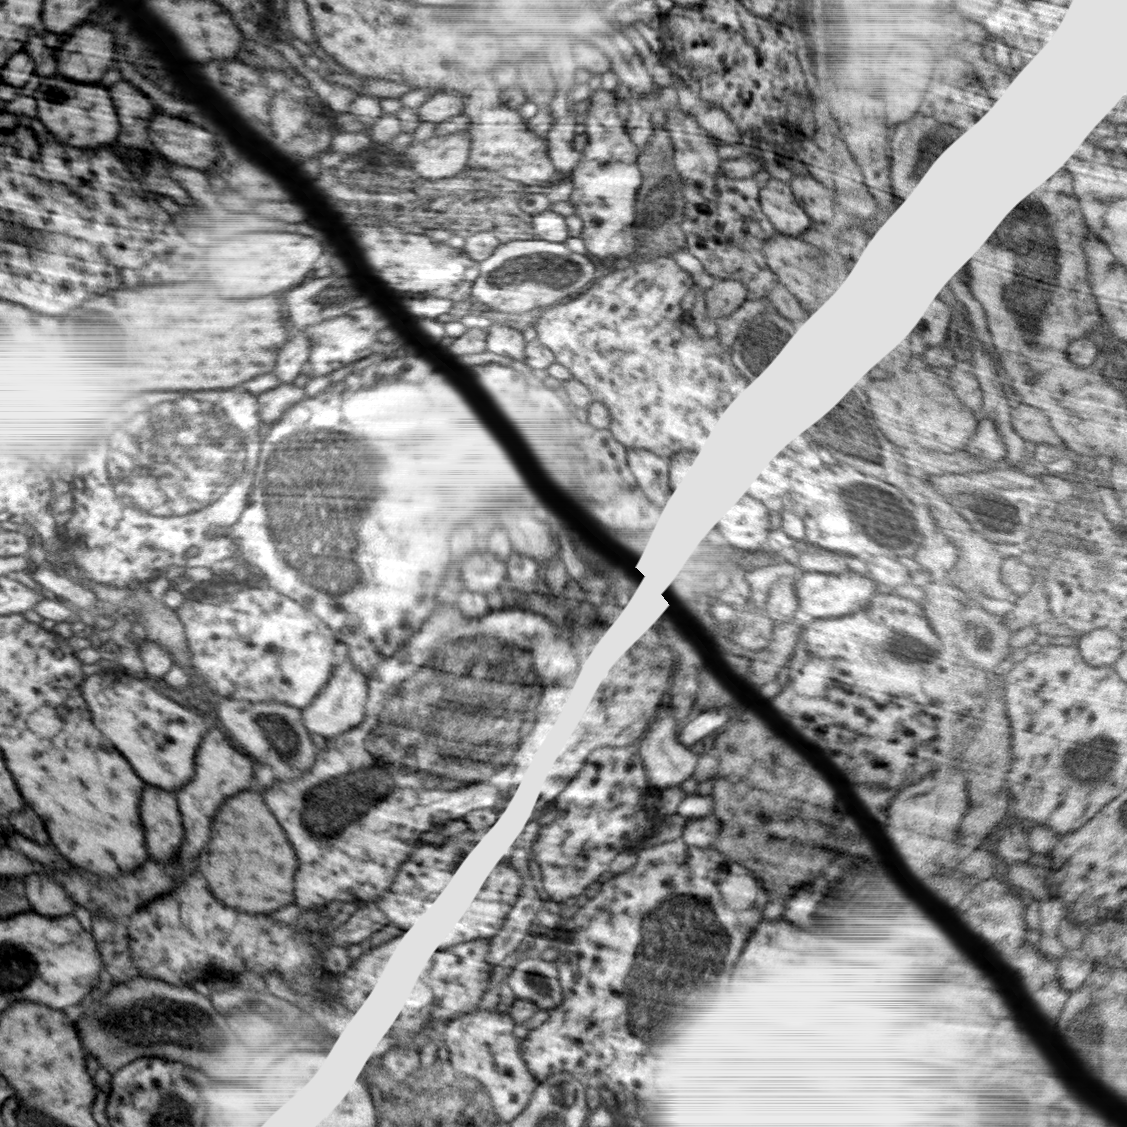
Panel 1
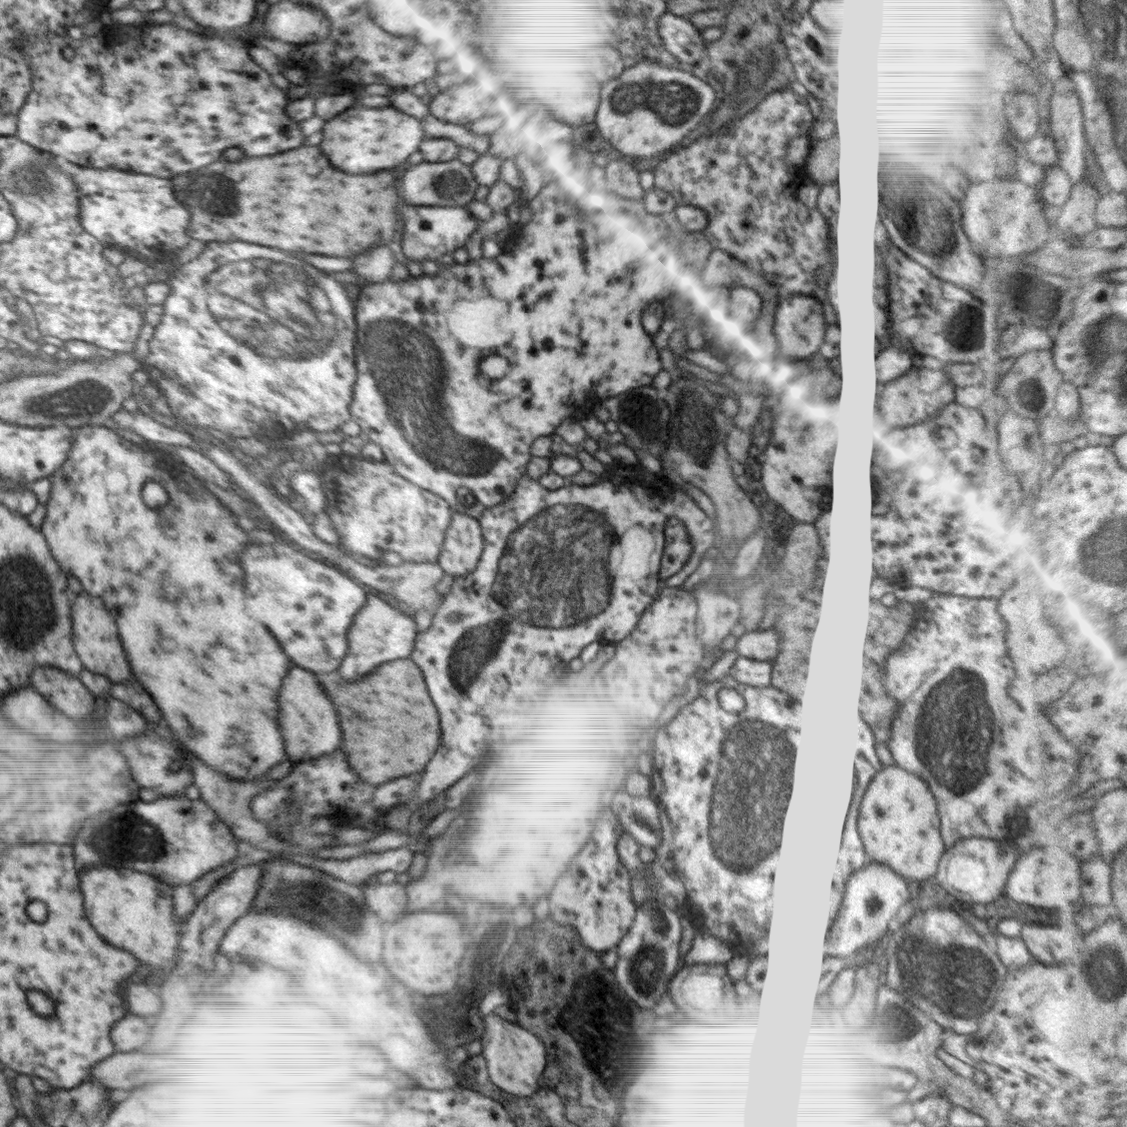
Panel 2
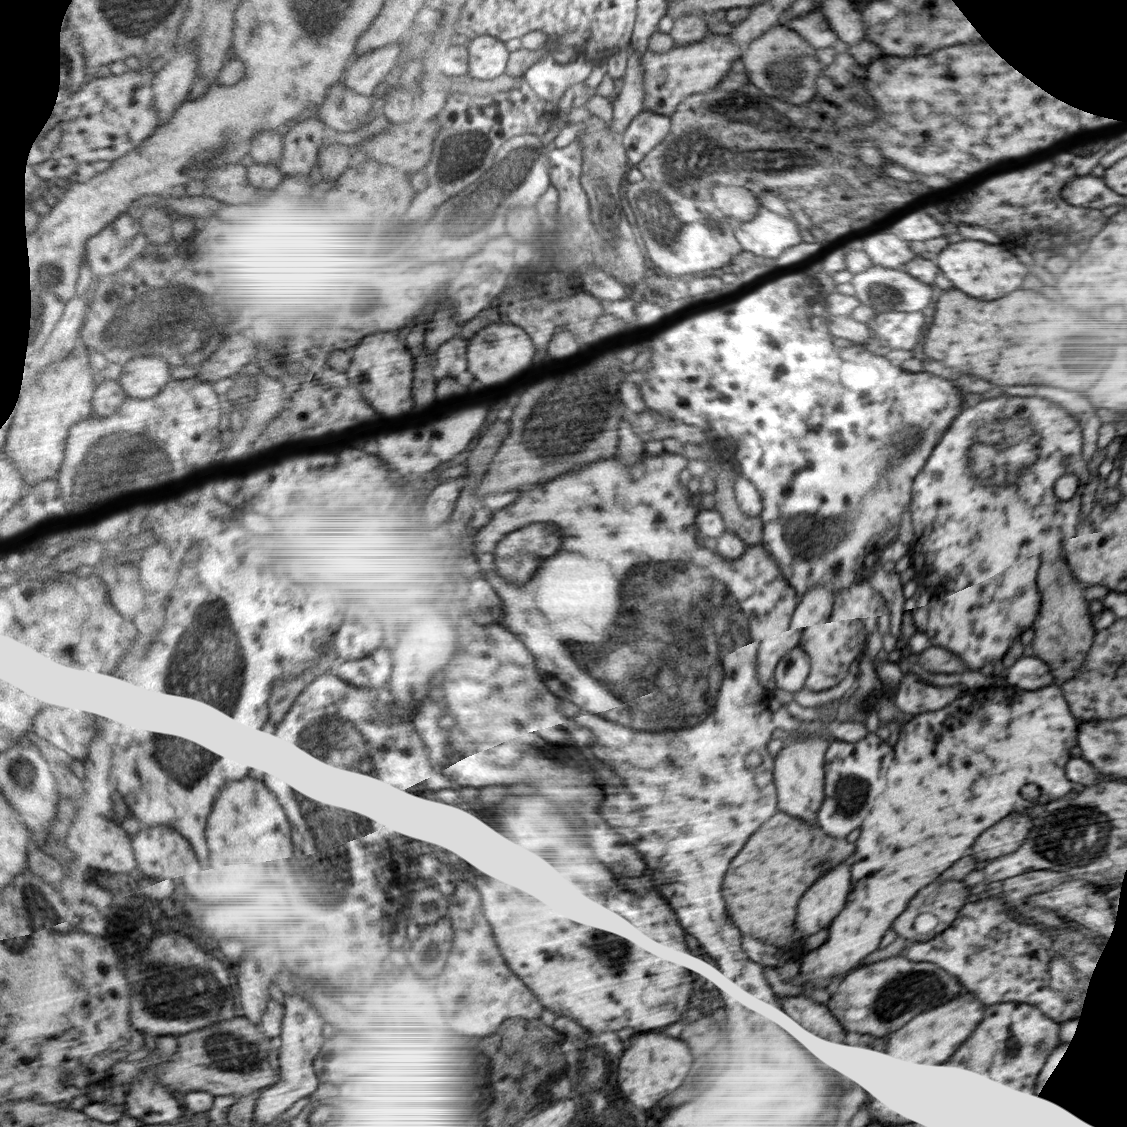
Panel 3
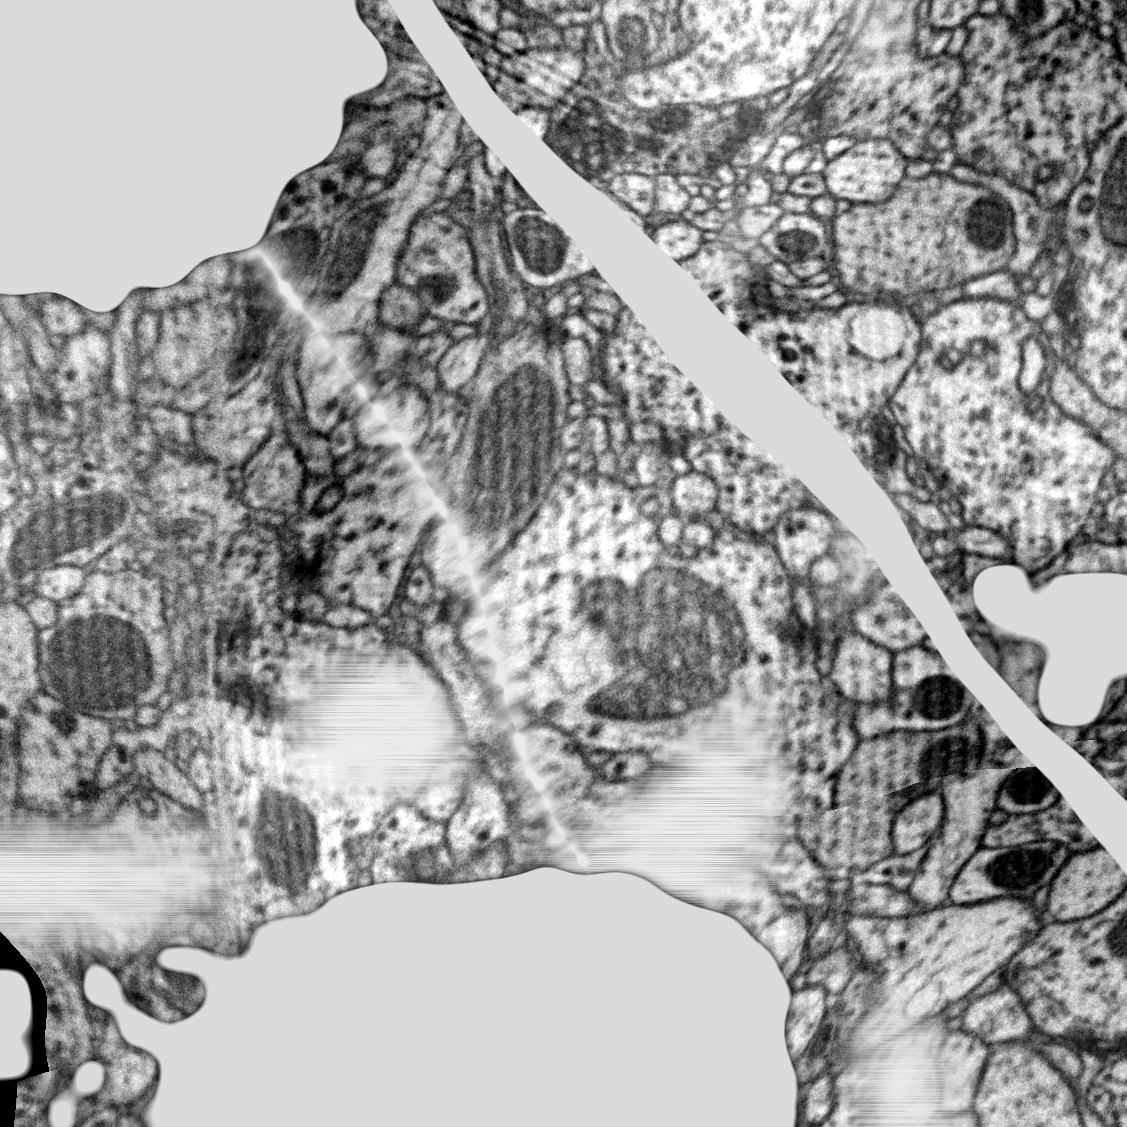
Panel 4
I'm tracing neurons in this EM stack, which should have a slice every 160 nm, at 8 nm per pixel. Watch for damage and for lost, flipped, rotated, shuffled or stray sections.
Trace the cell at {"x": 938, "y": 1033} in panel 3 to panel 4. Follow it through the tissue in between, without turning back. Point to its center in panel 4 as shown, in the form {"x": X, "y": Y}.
{"x": 1092, "y": 879}

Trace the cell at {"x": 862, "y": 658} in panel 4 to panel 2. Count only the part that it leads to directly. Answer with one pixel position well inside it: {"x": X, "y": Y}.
{"x": 384, "y": 633}

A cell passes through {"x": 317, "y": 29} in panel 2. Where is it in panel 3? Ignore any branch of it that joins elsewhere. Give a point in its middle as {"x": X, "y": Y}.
{"x": 1088, "y": 192}

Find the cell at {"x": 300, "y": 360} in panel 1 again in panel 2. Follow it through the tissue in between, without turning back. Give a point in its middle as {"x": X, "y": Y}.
{"x": 374, "y": 265}

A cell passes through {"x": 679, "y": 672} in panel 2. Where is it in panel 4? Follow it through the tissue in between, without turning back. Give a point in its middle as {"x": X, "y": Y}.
{"x": 584, "y": 817}

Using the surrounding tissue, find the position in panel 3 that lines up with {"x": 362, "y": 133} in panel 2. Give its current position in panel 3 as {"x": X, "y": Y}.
{"x": 991, "y": 266}

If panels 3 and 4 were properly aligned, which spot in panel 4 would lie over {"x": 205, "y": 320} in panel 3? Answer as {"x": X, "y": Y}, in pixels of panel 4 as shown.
{"x": 103, "y": 508}

